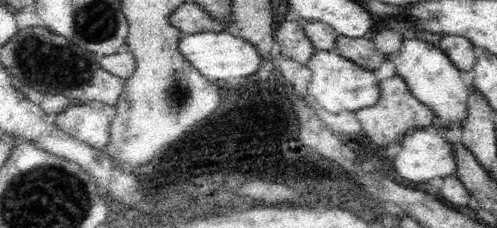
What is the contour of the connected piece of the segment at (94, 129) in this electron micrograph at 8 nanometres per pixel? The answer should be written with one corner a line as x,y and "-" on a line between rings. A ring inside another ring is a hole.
90,100
81,105
66,107
56,114
56,124
60,130
80,142
94,148
104,148
110,140
110,120
116,112
115,106

